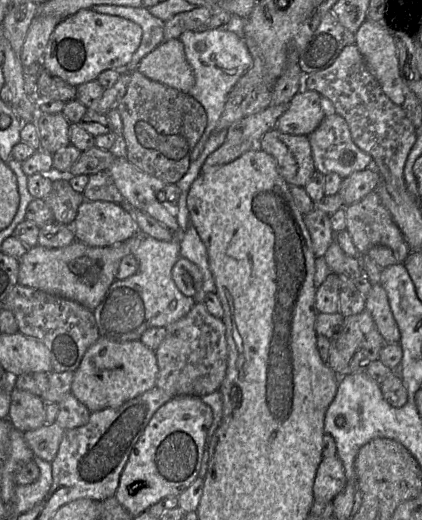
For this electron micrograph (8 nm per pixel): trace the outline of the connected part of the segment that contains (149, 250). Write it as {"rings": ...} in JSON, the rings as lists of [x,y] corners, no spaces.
{"rings":[[[139,235],[139,244],[132,254],[138,261],[137,272],[123,280],[115,280],[99,305],[93,310],[99,337],[115,342],[139,340],[144,331],[152,327],[166,327],[185,316],[196,303],[184,296],[176,287],[171,271],[181,257],[176,238],[161,241]]]}

